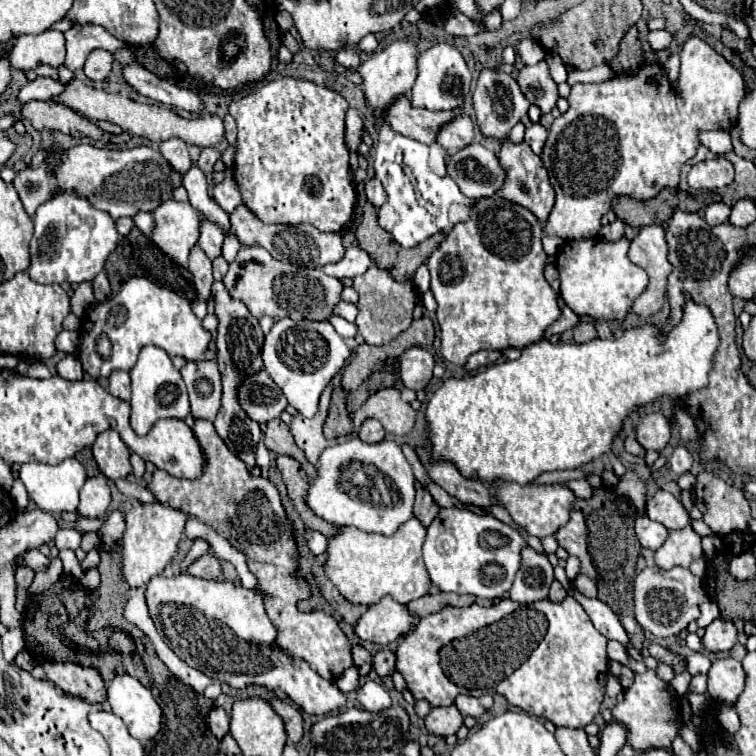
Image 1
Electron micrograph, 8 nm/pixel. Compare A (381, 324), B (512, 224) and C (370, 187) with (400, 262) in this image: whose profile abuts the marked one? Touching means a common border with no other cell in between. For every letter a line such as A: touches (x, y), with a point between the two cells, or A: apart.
A: touches (391, 274)
B: touches (435, 248)
C: touches (370, 203)

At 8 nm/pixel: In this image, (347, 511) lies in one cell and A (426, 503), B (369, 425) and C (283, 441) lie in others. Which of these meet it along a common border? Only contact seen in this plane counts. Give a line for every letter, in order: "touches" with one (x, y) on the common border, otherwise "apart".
A: touches (414, 498)
B: touches (369, 442)
C: touches (316, 472)

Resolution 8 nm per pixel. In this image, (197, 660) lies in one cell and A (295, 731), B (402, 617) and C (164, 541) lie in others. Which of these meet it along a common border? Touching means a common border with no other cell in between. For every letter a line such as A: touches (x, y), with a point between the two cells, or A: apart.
A: touches (294, 705)
B: apart
C: touches (151, 578)

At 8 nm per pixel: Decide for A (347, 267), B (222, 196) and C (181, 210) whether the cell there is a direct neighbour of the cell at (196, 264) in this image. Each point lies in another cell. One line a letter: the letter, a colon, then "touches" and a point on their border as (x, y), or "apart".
A: apart
B: apart
C: touches (188, 254)

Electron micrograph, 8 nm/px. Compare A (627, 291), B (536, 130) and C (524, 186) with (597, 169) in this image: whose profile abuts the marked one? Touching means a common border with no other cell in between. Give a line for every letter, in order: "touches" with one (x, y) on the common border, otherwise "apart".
A: touches (581, 238)
B: touches (545, 142)
C: touches (551, 187)

